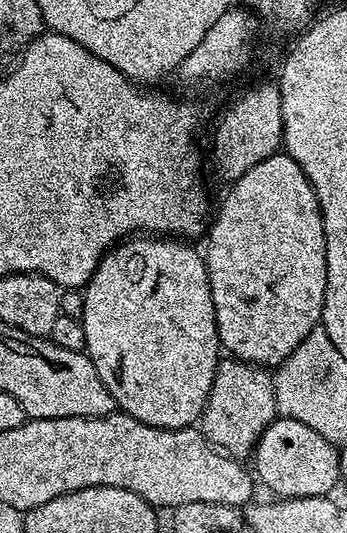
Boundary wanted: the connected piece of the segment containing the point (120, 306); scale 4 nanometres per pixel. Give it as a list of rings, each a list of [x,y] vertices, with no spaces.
[[[128,237],[116,244],[111,251],[102,257],[98,269],[90,277],[83,288],[84,315],[82,322],[86,329],[86,354],[92,360],[94,369],[98,369],[98,377],[102,377],[102,385],[110,389],[110,397],[114,397],[117,408],[123,414],[134,417],[146,425],[154,425],[162,429],[182,429],[193,426],[204,414],[204,406],[210,397],[210,385],[214,385],[216,366],[222,358],[222,348],[218,337],[218,325],[214,317],[214,297],[210,293],[208,280],[208,264],[205,256],[192,248],[193,244],[181,241],[176,237]]]

